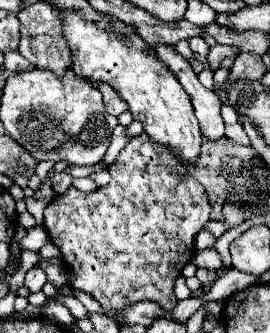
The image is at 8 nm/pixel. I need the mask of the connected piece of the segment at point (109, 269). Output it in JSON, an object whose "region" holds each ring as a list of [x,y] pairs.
{"region":[[[140,134],[140,136],[136,136],[134,140],[130,140],[124,148],[122,148],[122,152],[118,154],[118,158],[116,158],[116,162],[108,168],[108,172],[110,172],[110,176],[112,176],[112,180],[106,184],[106,186],[102,186],[102,188],[98,188],[98,190],[94,190],[94,192],[80,192],[80,190],[76,190],[76,188],[68,188],[62,196],[54,196],[52,198],[52,202],[46,206],[46,210],[44,210],[44,228],[46,228],[46,232],[48,232],[48,236],[50,236],[50,240],[60,248],[60,252],[62,252],[62,256],[64,256],[64,264],[68,266],[68,272],[72,272],[74,276],[76,276],[76,280],[72,282],[72,286],[76,288],[76,290],[82,290],[82,292],[88,292],[92,298],[96,298],[98,302],[100,302],[100,306],[106,310],[106,312],[120,312],[120,310],[124,310],[126,306],[130,306],[130,304],[134,304],[134,302],[140,302],[140,300],[152,300],[152,302],[158,302],[162,308],[166,308],[166,310],[174,310],[174,306],[176,306],[176,296],[174,296],[174,280],[180,276],[180,272],[182,272],[182,268],[192,260],[192,256],[194,256],[194,236],[200,232],[200,228],[210,220],[210,200],[208,200],[208,196],[206,196],[206,192],[204,192],[204,186],[198,182],[198,180],[194,180],[188,172],[186,172],[186,168],[164,148],[164,146],[160,146],[160,144],[154,144],[146,134]]]}

